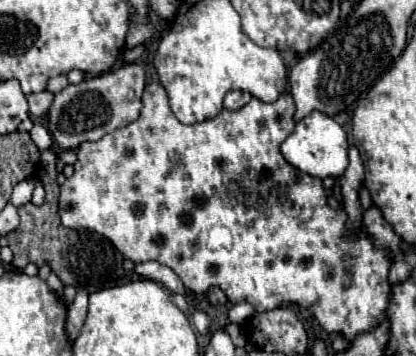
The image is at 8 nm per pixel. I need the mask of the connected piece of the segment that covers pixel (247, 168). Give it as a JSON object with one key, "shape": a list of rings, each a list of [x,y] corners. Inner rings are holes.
{"shape":[[[149,83],[143,91],[143,107],[139,113],[139,119],[129,123],[123,129],[113,131],[111,135],[101,137],[99,141],[93,143],[81,143],[77,149],[77,163],[75,173],[61,185],[61,195],[59,195],[59,215],[61,223],[69,229],[91,229],[109,239],[125,259],[131,259],[133,263],[139,261],[159,261],[167,267],[171,267],[179,279],[183,281],[187,291],[193,291],[195,295],[207,293],[209,287],[221,287],[223,293],[231,303],[249,303],[257,313],[275,309],[283,303],[295,303],[303,309],[307,309],[313,319],[319,323],[319,327],[327,333],[341,333],[347,339],[355,339],[363,331],[375,329],[377,323],[383,321],[383,311],[389,303],[389,281],[387,273],[393,265],[393,255],[389,251],[379,249],[375,245],[375,239],[365,231],[365,227],[357,227],[353,231],[353,239],[347,239],[347,213],[343,209],[333,209],[327,203],[325,189],[321,185],[319,177],[305,175],[297,171],[293,165],[289,165],[283,155],[281,155],[281,143],[295,131],[295,103],[289,93],[283,93],[277,101],[265,103],[261,99],[251,99],[245,107],[237,111],[223,109],[217,117],[203,121],[199,125],[183,125],[171,111],[169,107],[169,97],[167,91],[163,89],[161,83]]]}

